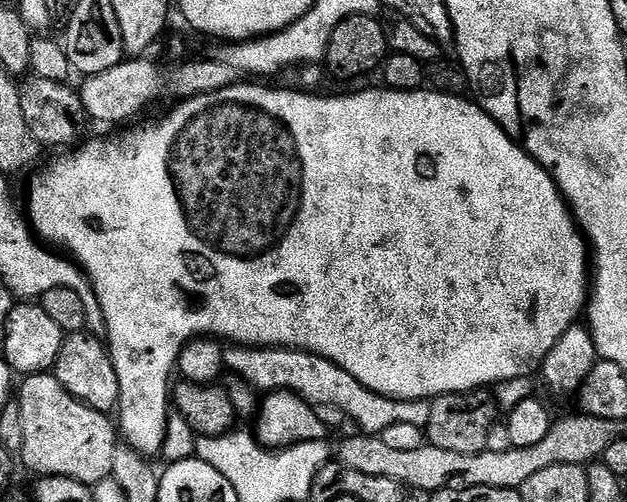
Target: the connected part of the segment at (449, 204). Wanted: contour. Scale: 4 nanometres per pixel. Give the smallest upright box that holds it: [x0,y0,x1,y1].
[26,83,590,459]

